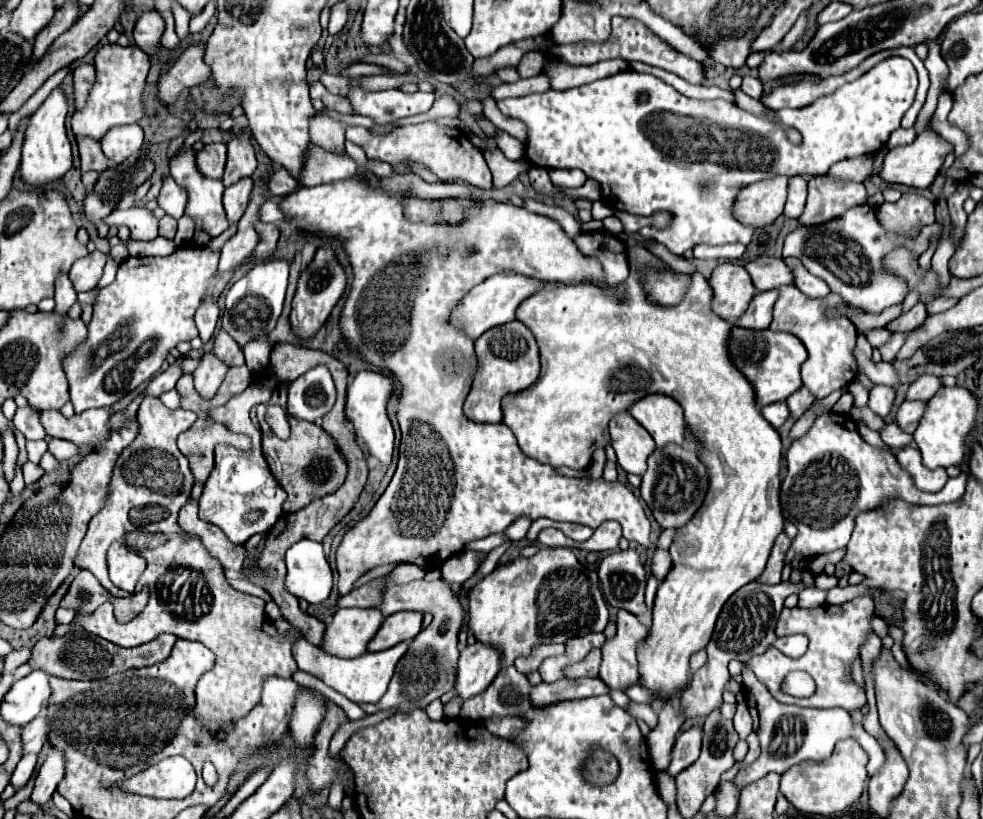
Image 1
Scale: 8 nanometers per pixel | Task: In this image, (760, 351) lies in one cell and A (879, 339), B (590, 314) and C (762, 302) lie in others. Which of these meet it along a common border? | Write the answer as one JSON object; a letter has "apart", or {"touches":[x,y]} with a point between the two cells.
{"A":"apart","B":{"touches":[738,369]},"C":{"touches":[750,328]}}

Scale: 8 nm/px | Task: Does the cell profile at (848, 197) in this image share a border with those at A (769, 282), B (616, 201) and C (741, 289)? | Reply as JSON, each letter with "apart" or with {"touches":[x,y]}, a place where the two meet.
{"A":"apart","B":{"touches":[821,173]},"C":"apart"}

